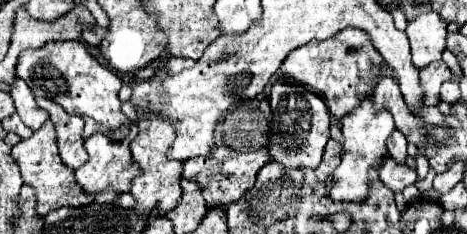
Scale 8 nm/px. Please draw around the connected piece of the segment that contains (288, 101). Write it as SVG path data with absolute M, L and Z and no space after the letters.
M274 84L270 92L272 108L272 136L268 144L268 156L272 162L284 168L316 168L322 160L326 142L330 140L330 114L324 100L296 84Z

